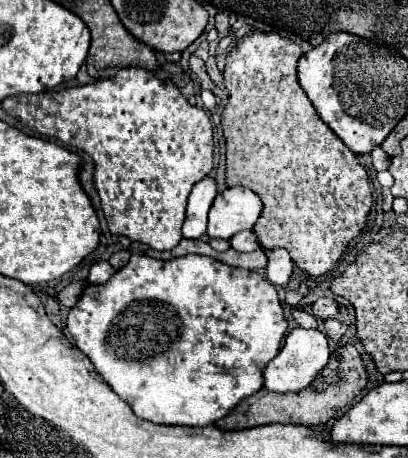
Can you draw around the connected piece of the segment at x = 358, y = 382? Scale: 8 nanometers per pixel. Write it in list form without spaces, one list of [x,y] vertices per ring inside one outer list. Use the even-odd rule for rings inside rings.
[[[347,344],[339,346],[337,352],[331,354],[329,364],[321,370],[321,374],[313,380],[313,386],[297,392],[297,394],[271,394],[261,388],[257,394],[241,400],[225,418],[217,420],[215,426],[219,430],[245,430],[263,424],[301,424],[301,426],[317,426],[331,420],[337,410],[351,404],[367,384],[367,372],[361,362],[359,352]]]

